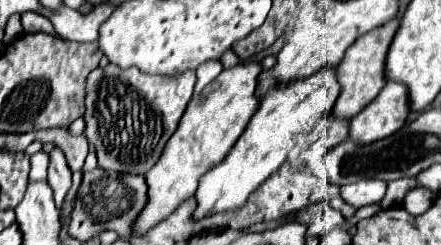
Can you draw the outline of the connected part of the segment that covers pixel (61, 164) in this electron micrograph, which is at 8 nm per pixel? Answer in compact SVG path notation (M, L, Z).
M50 150L50 164L48 164L48 178L46 182L50 184L50 188L54 190L54 200L56 206L62 204L70 184L72 184L72 172L66 164L66 158L62 154L62 150Z

